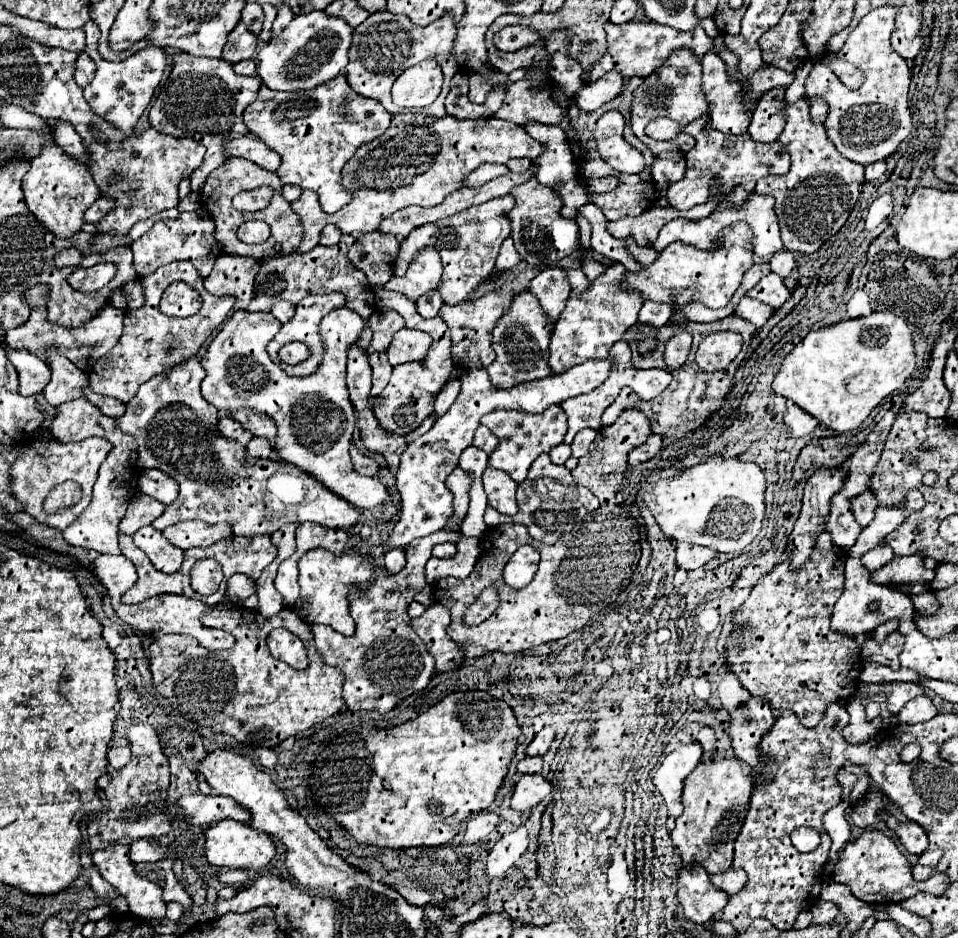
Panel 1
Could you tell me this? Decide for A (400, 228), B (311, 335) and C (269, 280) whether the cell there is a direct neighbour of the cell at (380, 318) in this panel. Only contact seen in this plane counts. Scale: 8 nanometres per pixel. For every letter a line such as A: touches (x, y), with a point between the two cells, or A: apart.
A: apart
B: apart
C: touches (370, 329)

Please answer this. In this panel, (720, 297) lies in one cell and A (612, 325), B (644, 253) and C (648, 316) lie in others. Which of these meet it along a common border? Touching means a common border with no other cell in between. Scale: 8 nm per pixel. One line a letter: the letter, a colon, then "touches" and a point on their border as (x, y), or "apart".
A: touches (632, 288)
B: touches (653, 261)
C: touches (661, 302)

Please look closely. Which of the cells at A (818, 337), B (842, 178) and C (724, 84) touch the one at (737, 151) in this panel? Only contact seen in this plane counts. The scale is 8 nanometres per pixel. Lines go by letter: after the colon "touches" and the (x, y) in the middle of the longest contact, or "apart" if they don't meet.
A: apart
B: touches (790, 158)
C: touches (720, 130)

